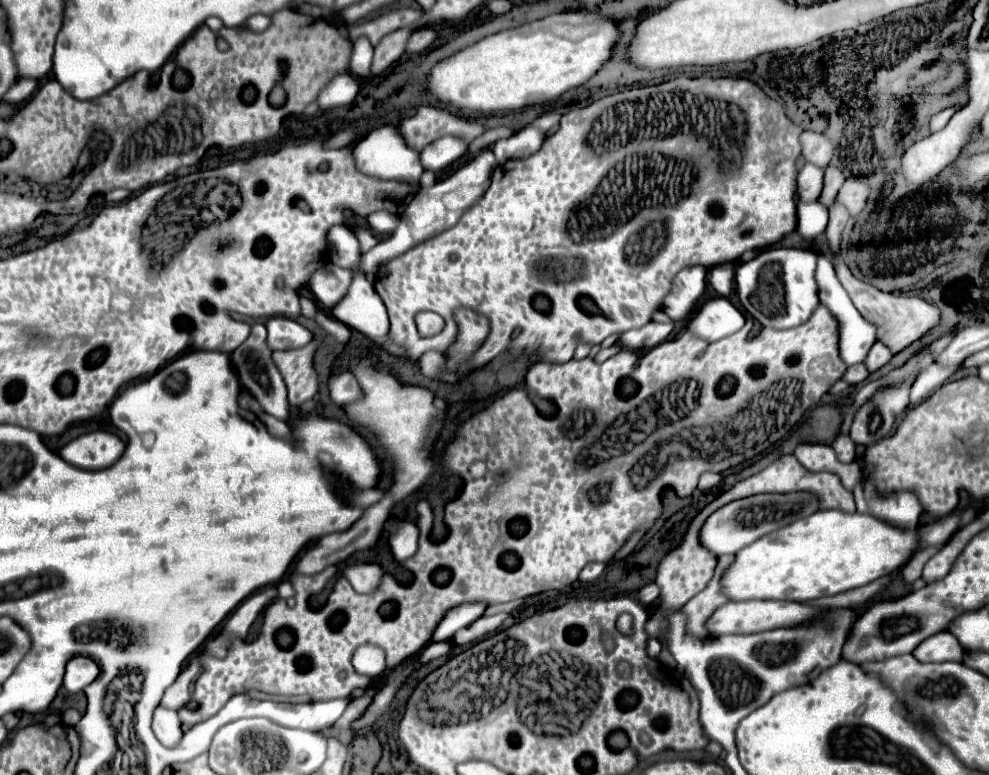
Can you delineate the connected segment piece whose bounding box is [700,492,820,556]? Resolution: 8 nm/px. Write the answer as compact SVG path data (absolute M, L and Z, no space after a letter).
M792 492L792 494L758 494L744 500L736 500L714 512L700 534L704 548L714 554L736 554L740 548L752 544L754 540L770 534L782 526L788 526L800 518L806 518L818 512L818 498L810 492Z

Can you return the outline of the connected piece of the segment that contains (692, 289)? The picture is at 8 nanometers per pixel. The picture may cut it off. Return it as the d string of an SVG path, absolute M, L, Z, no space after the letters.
M703 266L685 268L674 278L672 289L665 297L661 310L674 322L686 318L694 308L696 300L702 296L704 288L706 288L706 268Z

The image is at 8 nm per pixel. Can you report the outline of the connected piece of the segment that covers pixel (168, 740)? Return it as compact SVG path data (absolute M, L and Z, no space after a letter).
M156 706L154 720L152 720L152 730L154 730L156 738L164 746L176 746L180 742L180 738L182 738L180 718L178 718L176 710L170 710L170 708L164 708L164 706Z

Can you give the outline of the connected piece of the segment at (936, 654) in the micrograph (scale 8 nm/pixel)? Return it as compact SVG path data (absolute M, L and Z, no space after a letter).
M940 632L936 636L926 638L922 644L916 646L912 652L918 662L934 662L934 660L962 661L962 646L950 632Z

